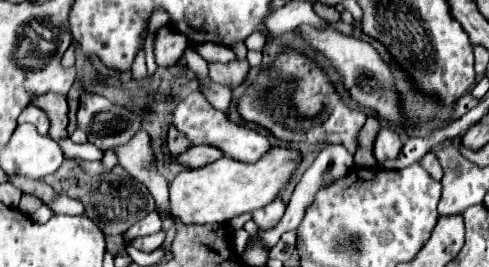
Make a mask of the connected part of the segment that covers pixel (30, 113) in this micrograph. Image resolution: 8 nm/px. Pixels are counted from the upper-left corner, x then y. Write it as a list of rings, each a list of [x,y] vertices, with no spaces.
[[[28,105],[28,107],[20,113],[18,123],[32,123],[32,125],[36,125],[36,129],[38,129],[40,135],[48,135],[50,121],[48,121],[46,113],[44,113],[40,107],[36,107],[36,105]]]

